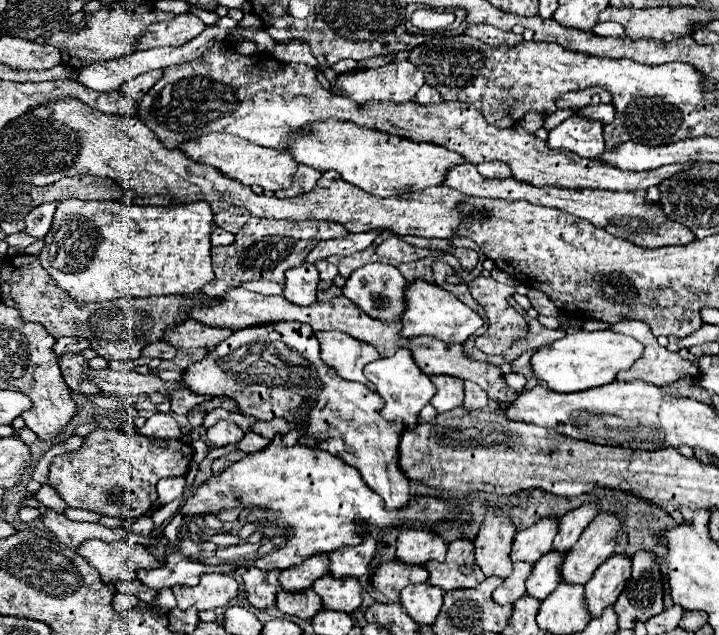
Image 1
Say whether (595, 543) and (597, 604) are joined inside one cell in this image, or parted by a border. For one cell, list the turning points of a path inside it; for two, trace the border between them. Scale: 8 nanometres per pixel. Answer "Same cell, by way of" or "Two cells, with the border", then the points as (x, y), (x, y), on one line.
Two cells, with the border (583, 585), (592, 579), (594, 572), (600, 567), (600, 564), (603, 564), (610, 556), (616, 553)

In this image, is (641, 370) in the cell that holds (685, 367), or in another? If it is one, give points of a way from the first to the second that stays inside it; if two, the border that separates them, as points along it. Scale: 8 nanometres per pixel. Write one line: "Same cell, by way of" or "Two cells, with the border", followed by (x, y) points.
Same cell, by way of (663, 365)

